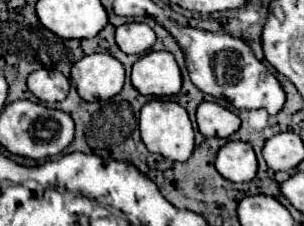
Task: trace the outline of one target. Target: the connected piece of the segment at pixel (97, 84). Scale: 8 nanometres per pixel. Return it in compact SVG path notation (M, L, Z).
M93 53L85 55L71 67L71 79L75 81L81 99L105 101L123 89L125 69L115 57L107 53Z

